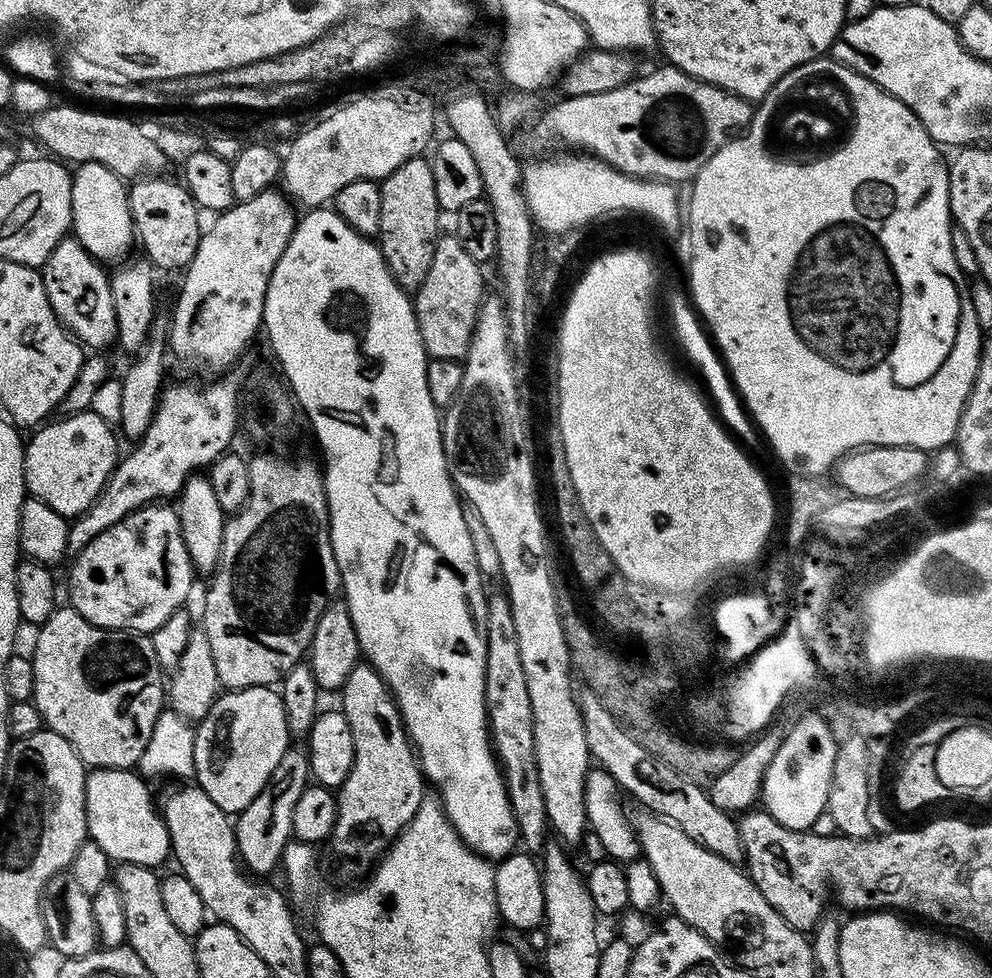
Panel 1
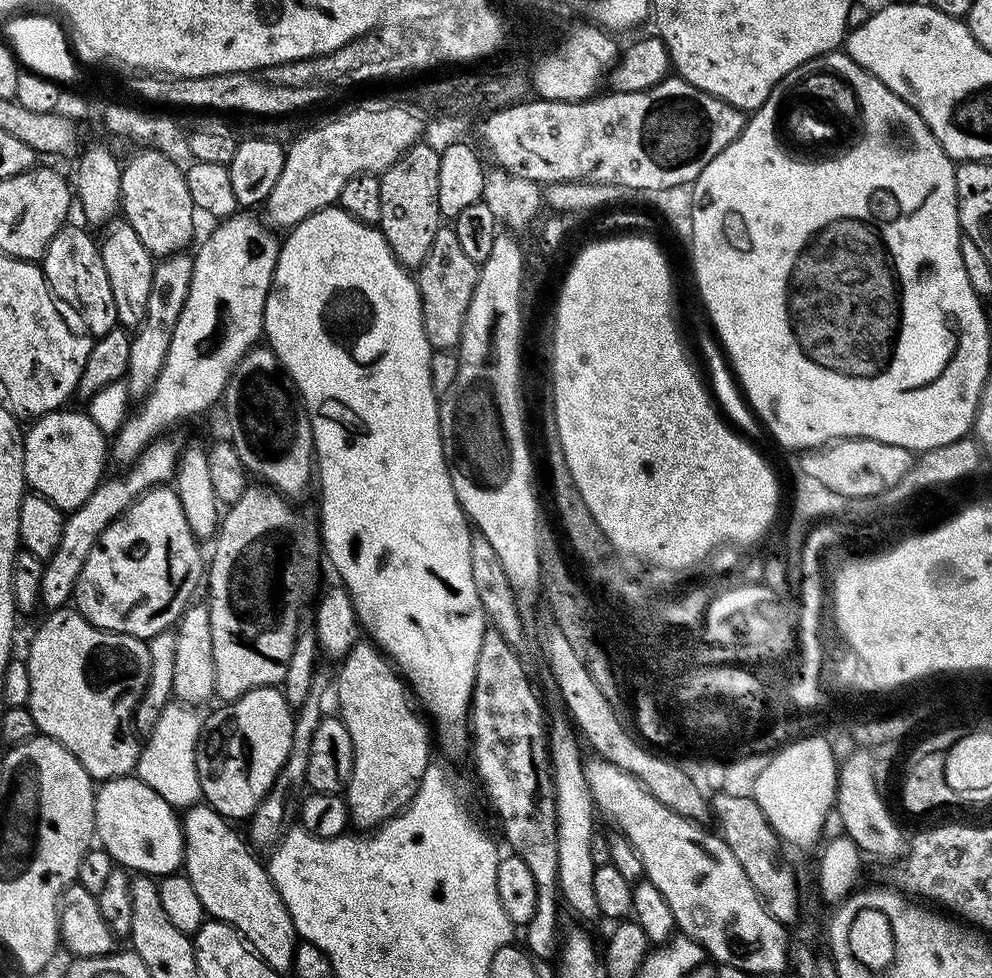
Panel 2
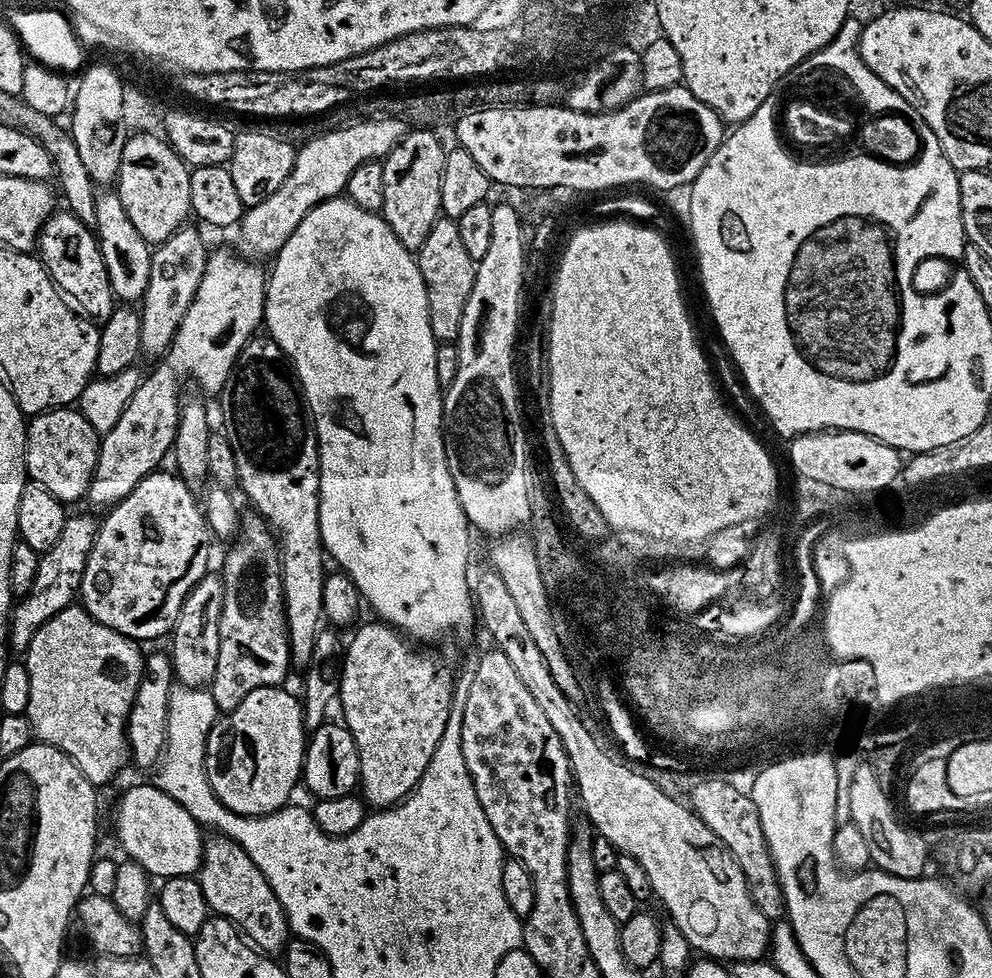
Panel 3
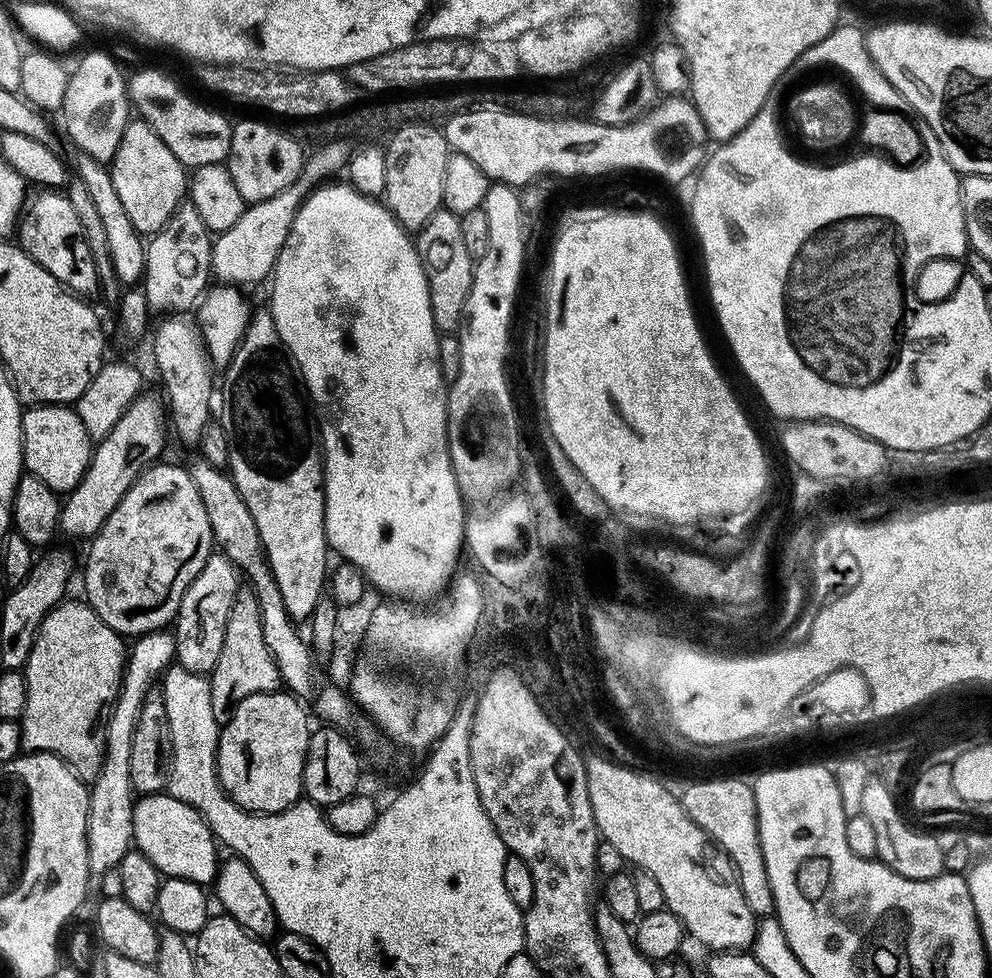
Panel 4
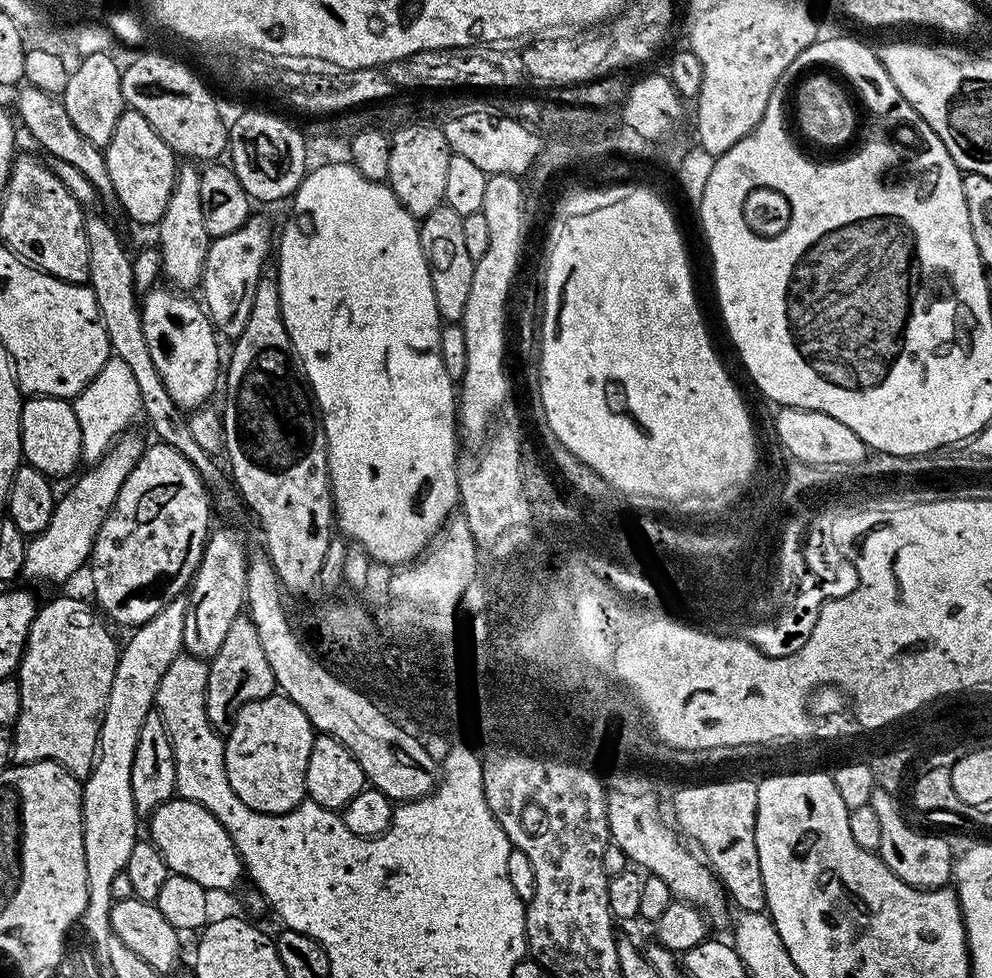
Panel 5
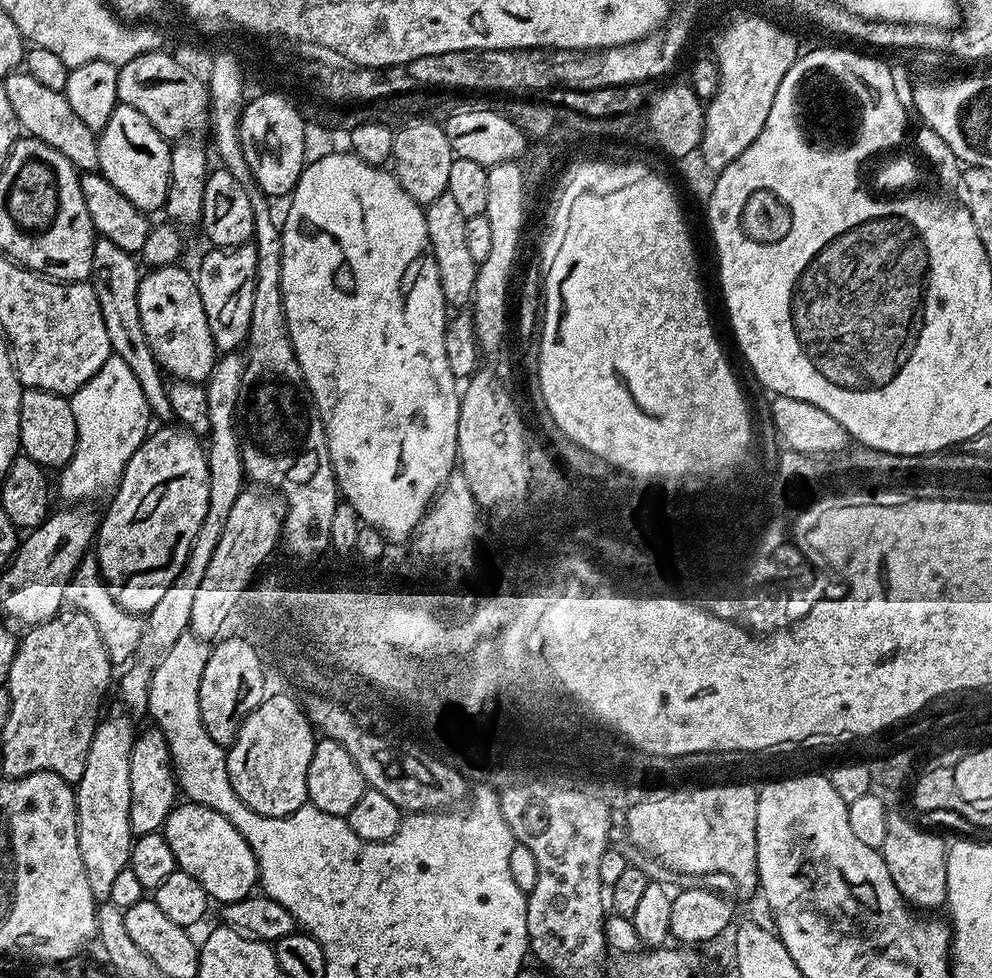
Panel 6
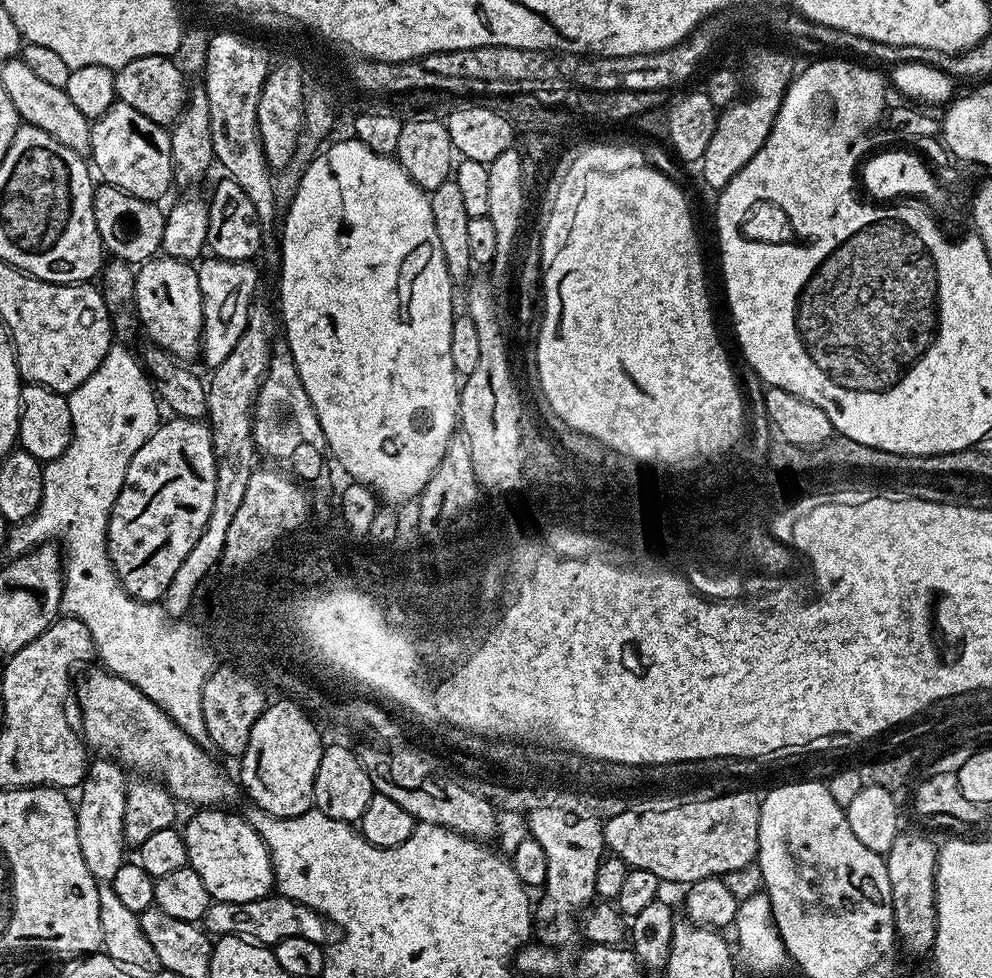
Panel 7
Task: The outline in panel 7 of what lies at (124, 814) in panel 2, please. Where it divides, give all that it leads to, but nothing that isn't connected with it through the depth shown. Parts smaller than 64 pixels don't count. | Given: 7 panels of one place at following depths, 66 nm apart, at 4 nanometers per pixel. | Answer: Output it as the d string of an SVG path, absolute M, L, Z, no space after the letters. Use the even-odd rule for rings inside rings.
M208 806L203 810L196 810L188 820L188 825L183 825L182 831L186 850L188 851L188 867L193 868L202 878L209 897L213 901L222 902L254 902L258 898L269 895L274 888L274 877L272 874L272 863L268 848L262 842L243 815L236 816L232 810L221 810L216 806Z

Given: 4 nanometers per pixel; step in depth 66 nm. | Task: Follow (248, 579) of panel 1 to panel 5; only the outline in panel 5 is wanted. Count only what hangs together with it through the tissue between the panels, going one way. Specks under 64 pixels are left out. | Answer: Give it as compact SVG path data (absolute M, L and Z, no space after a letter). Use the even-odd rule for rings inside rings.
M241 618L230 626L226 633L226 642L222 650L213 656L208 664L208 689L206 690L206 714L212 727L217 730L231 728L236 711L255 700L273 695L276 679L262 654L262 642L258 642L258 630L254 630L252 621Z

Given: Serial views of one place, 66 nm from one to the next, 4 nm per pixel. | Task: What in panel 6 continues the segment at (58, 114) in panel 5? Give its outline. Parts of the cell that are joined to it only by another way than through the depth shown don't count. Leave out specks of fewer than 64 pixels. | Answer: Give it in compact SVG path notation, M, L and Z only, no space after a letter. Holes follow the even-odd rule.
M17 70L3 77L2 87L6 90L6 98L10 98L10 110L14 110L16 115L15 123L19 127L21 124L27 135L46 142L46 146L54 146L54 150L58 150L58 154L66 157L81 173L99 169L97 133L92 132L78 114L74 114L63 92L42 86L42 82L35 80L26 70Z

